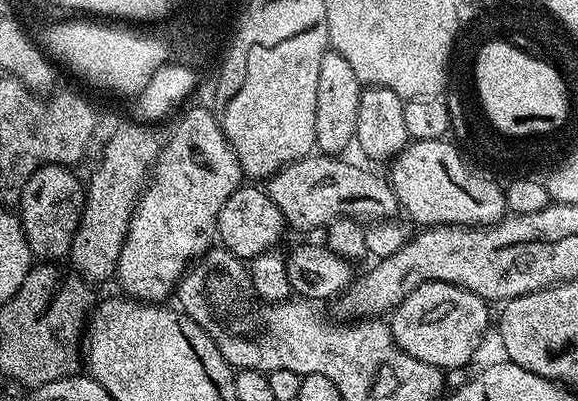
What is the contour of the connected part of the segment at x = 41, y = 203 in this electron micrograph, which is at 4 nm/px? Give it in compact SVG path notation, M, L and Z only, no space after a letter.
M50 163L33 173L19 194L17 214L32 256L43 261L63 261L70 256L71 242L83 214L85 187L70 166Z

